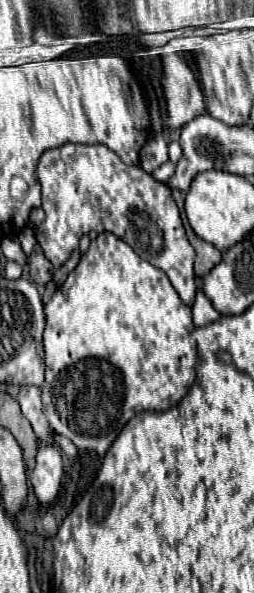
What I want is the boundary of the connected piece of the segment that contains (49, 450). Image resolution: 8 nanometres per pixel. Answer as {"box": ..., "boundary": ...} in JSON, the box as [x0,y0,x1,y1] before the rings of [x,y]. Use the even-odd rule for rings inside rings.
{"box":[32,444,64,504],"boundary":[[[56,444],[40,446],[36,456],[36,468],[32,470],[32,486],[42,504],[48,504],[56,498],[64,476],[62,450]]]}

